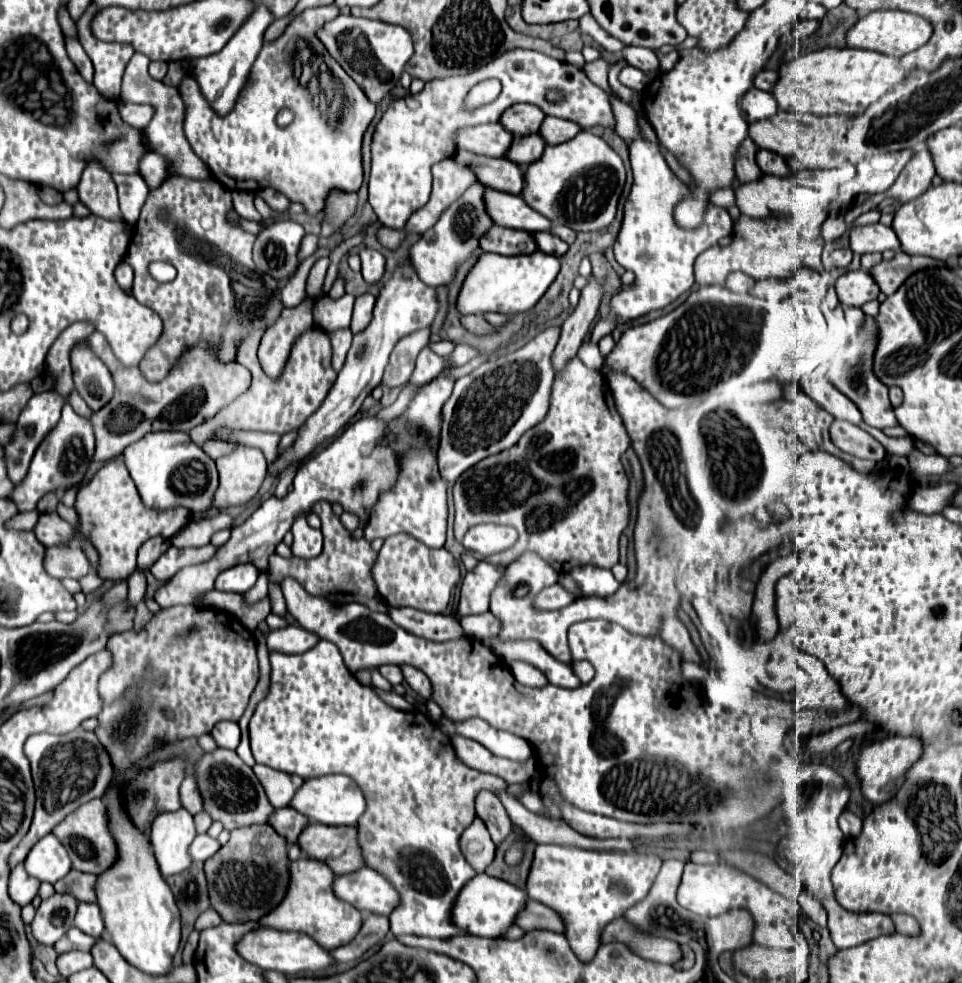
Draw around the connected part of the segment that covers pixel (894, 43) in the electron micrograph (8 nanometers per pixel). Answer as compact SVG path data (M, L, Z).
M876 10L862 16L848 32L846 32L846 46L850 48L866 48L878 50L882 54L890 54L902 58L904 54L920 48L928 42L932 34L932 24L918 14L908 14L902 10Z

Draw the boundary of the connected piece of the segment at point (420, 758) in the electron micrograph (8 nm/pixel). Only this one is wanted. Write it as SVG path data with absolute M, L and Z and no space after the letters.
M320 640L304 654L270 652L270 666L270 692L256 706L250 720L250 746L256 762L302 776L304 780L326 774L352 776L368 800L368 808L362 820L358 820L358 840L362 840L366 866L382 872L402 896L402 904L390 914L392 934L438 940L466 936L468 932L452 922L452 908L460 890L476 876L476 870L460 850L460 836L474 822L476 792L496 792L506 788L506 782L462 764L454 756L450 738L422 712L396 710L374 688L362 686L344 666L338 646L328 640Z

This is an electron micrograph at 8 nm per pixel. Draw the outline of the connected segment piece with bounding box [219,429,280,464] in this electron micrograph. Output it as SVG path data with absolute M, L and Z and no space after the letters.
M220 431L219 439L228 442L242 442L242 444L248 444L248 446L258 446L268 464L274 462L274 458L278 458L278 442L280 442L280 434L266 434L266 432L256 431Z

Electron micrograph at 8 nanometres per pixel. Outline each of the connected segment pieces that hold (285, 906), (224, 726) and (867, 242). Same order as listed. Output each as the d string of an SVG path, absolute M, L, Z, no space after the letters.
M304 856L290 864L290 874L292 874L292 880L290 880L290 892L286 894L286 900L278 908L274 908L270 916L264 916L262 924L274 930L306 932L314 936L328 950L350 944L362 928L364 914L334 894L332 886L334 886L336 874L330 870L330 866L322 860Z
M218 722L210 734L214 736L216 744L220 744L222 748L236 750L238 744L240 744L240 728L238 728L238 722Z
M870 224L850 230L850 248L856 254L872 254L884 250L900 250L900 240L890 226L884 224Z

